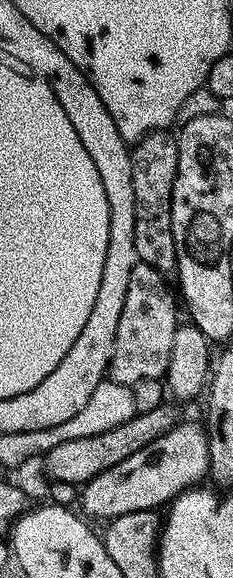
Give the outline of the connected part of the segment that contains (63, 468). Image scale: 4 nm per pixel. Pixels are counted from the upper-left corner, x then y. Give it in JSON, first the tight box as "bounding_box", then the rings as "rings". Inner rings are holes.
{"bounding_box":[42,401,181,485],"rings":[[[171,401],[157,405],[157,409],[149,409],[149,413],[137,413],[129,421],[117,425],[111,431],[89,437],[77,437],[73,441],[65,441],[56,447],[47,448],[42,456],[43,467],[47,470],[48,480],[82,485],[97,477],[105,469],[113,469],[113,465],[121,465],[125,457],[133,457],[137,449],[145,449],[149,441],[157,441],[165,433],[169,433],[180,422],[181,416]]]}

